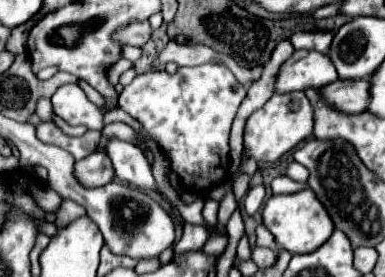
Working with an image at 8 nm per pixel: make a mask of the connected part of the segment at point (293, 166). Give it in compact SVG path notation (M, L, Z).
M291 162L291 164L287 166L287 176L293 178L295 182L307 184L307 180L309 180L309 170L307 170L303 164L299 164L299 162Z

